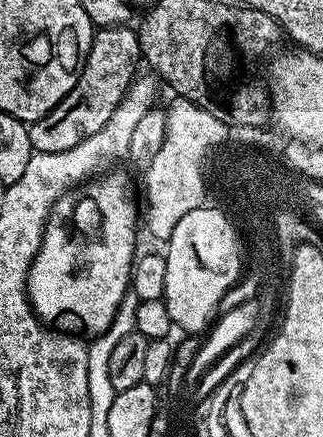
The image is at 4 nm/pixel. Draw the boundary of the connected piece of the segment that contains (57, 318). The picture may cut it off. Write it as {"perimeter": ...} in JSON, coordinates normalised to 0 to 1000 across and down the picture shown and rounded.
{"perimeter":[[[310,410],[303,416],[294,416],[310,416],[310,421],[285,419],[279,428],[266,432],[266,437],[272,435],[269,449],[251,451],[248,458],[226,460],[223,467],[214,462],[217,455],[207,453],[186,453],[186,458],[176,460],[158,487],[158,497],[146,503],[146,519],[133,526],[133,558],[121,568],[121,579],[111,581],[93,618],[84,622],[84,682],[96,689],[96,707],[108,714],[108,721],[118,723],[136,741],[180,757],[211,764],[266,764],[282,773],[310,769],[350,737],[350,728],[362,719],[375,691],[399,673],[406,618],[424,593],[424,574],[418,577],[418,467],[393,451],[393,421],[381,412],[316,412],[319,410]]]}

